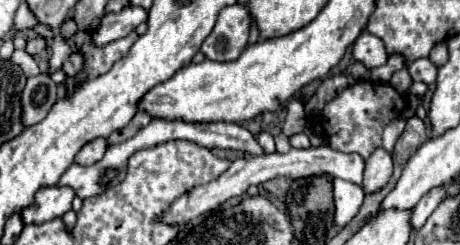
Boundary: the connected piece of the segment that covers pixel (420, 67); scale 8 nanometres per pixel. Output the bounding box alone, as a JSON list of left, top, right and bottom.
[408,58,438,84]

